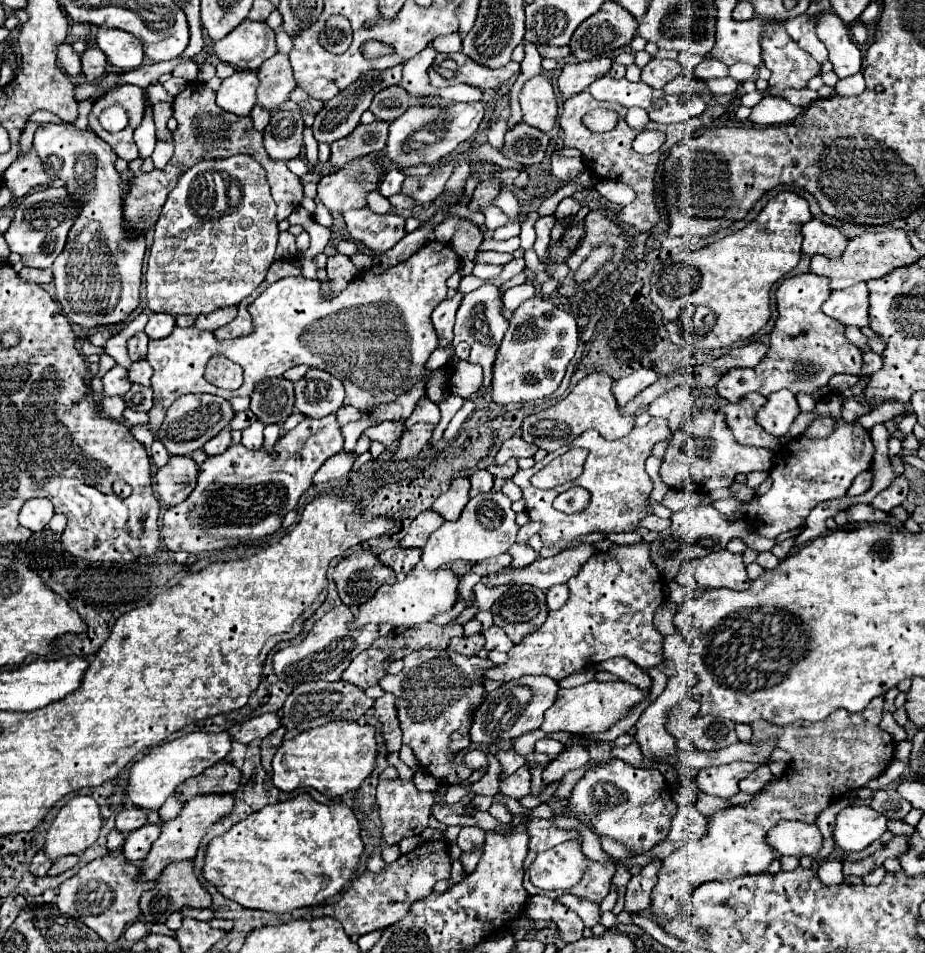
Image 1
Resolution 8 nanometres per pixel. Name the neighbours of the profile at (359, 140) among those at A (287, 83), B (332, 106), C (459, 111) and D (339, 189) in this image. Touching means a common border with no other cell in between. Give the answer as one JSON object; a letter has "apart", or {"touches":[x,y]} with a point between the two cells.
{"A":"apart","B":{"touches":[346,135]},"C":{"touches":[386,138]},"D":{"touches":[351,160]}}

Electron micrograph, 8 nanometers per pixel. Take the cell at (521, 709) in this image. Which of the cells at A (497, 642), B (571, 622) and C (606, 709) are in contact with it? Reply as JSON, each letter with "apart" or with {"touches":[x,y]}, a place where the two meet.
{"A":"apart","B":{"touches":[533,675]},"C":{"touches":[548,707]}}

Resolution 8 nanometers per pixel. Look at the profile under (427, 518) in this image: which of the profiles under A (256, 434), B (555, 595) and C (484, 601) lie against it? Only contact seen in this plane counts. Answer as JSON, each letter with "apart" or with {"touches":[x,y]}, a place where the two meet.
{"A":"apart","B":"apart","C":"apart"}

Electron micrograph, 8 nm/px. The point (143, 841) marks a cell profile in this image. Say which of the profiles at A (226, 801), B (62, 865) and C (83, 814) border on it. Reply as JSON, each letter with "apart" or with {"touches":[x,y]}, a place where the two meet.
{"A":{"touches":[154,841]},"B":"apart","C":"apart"}

